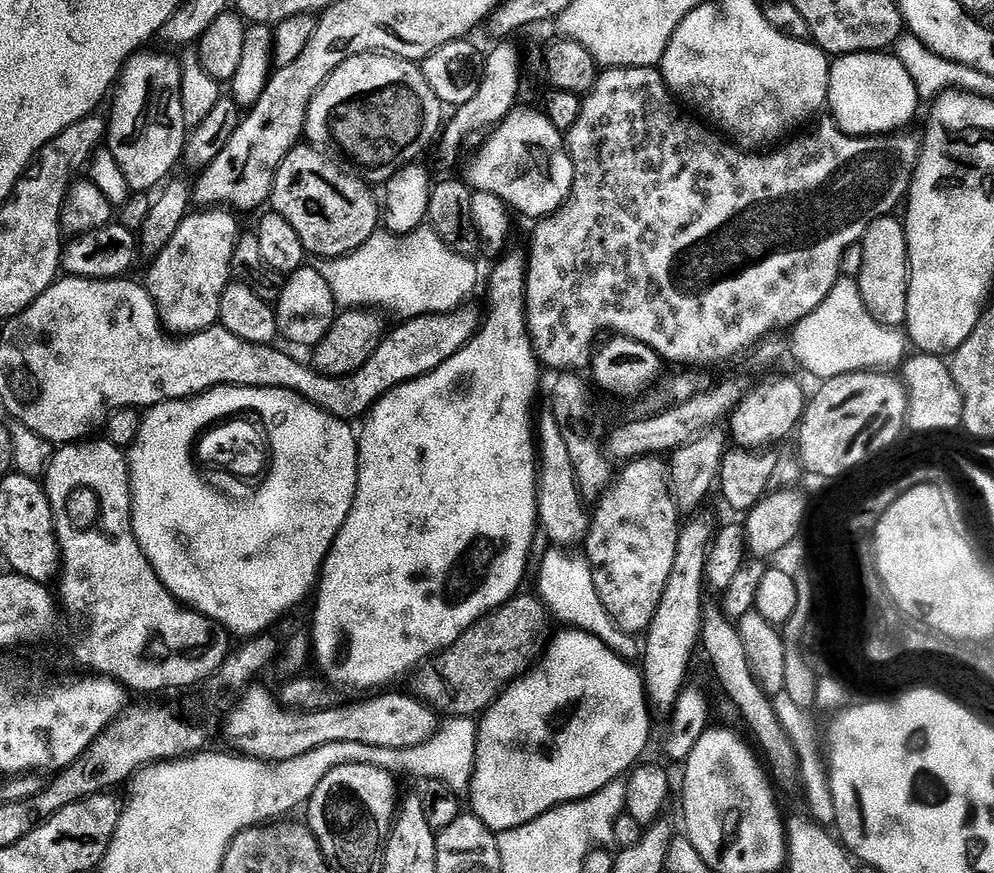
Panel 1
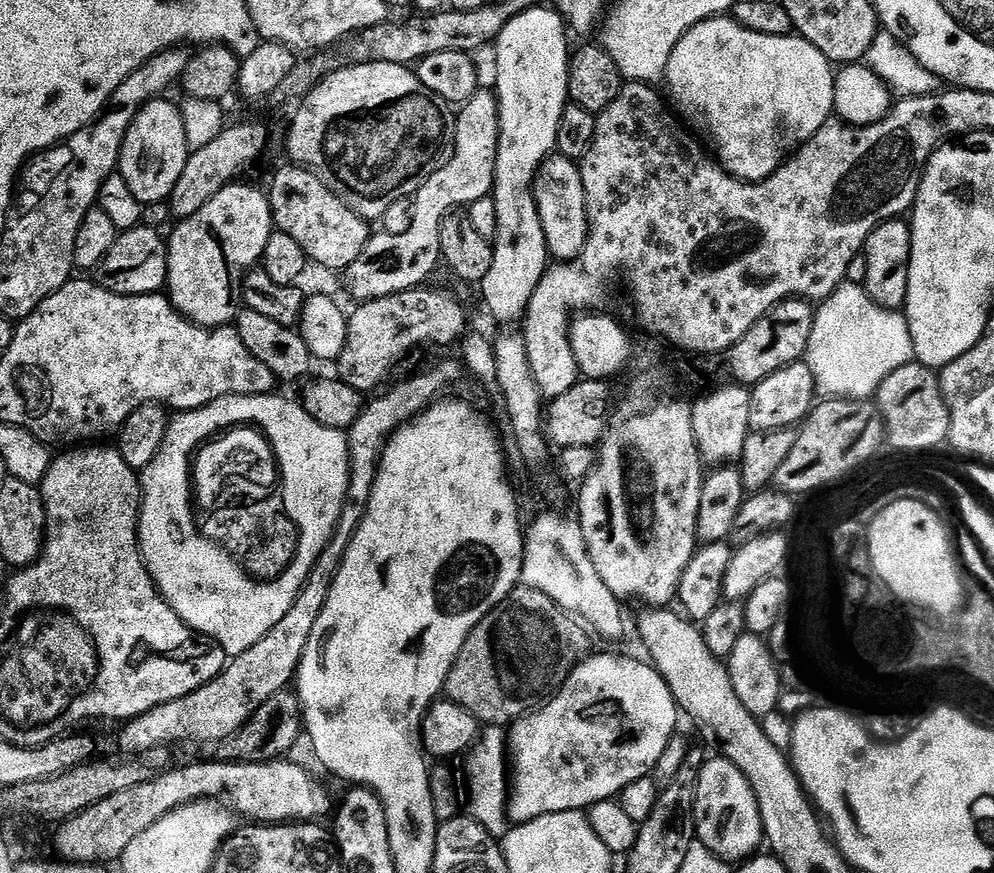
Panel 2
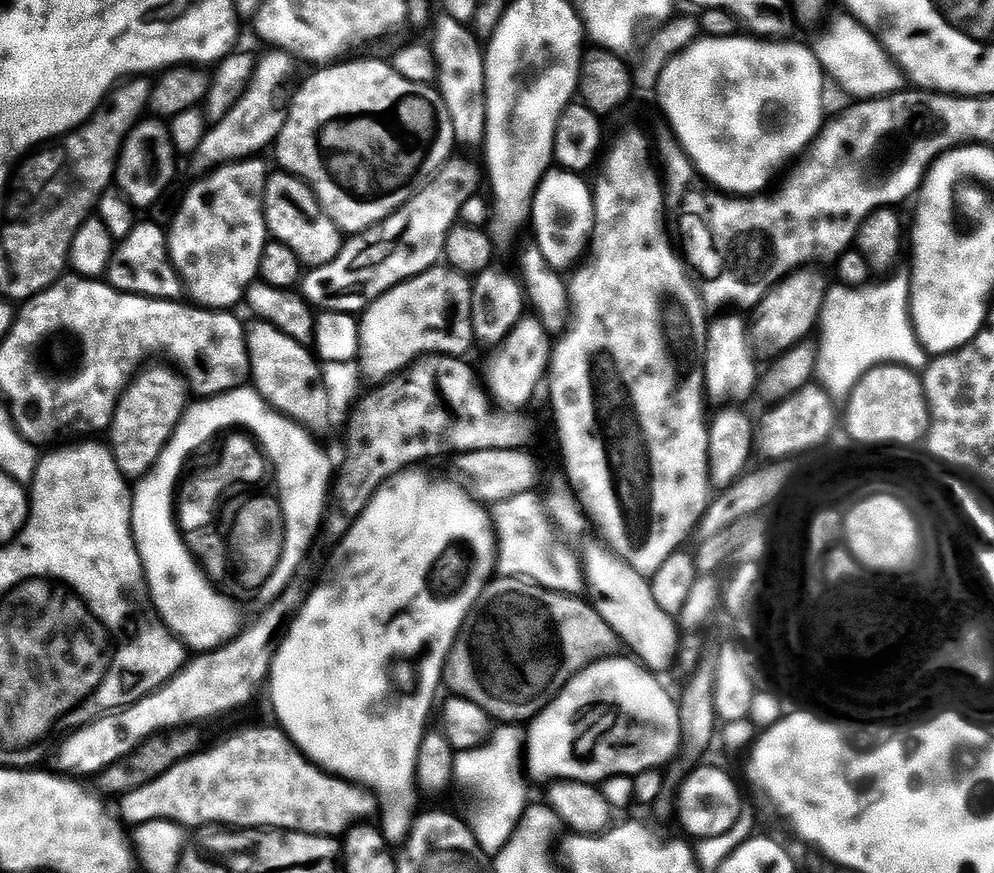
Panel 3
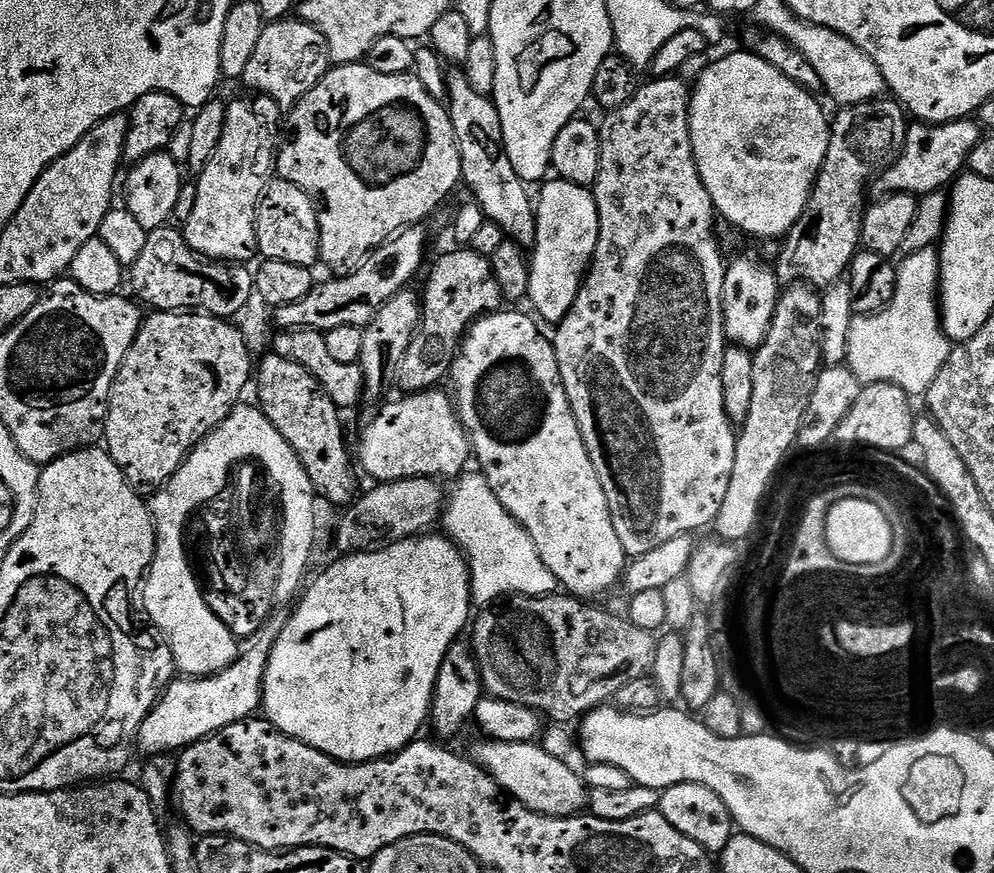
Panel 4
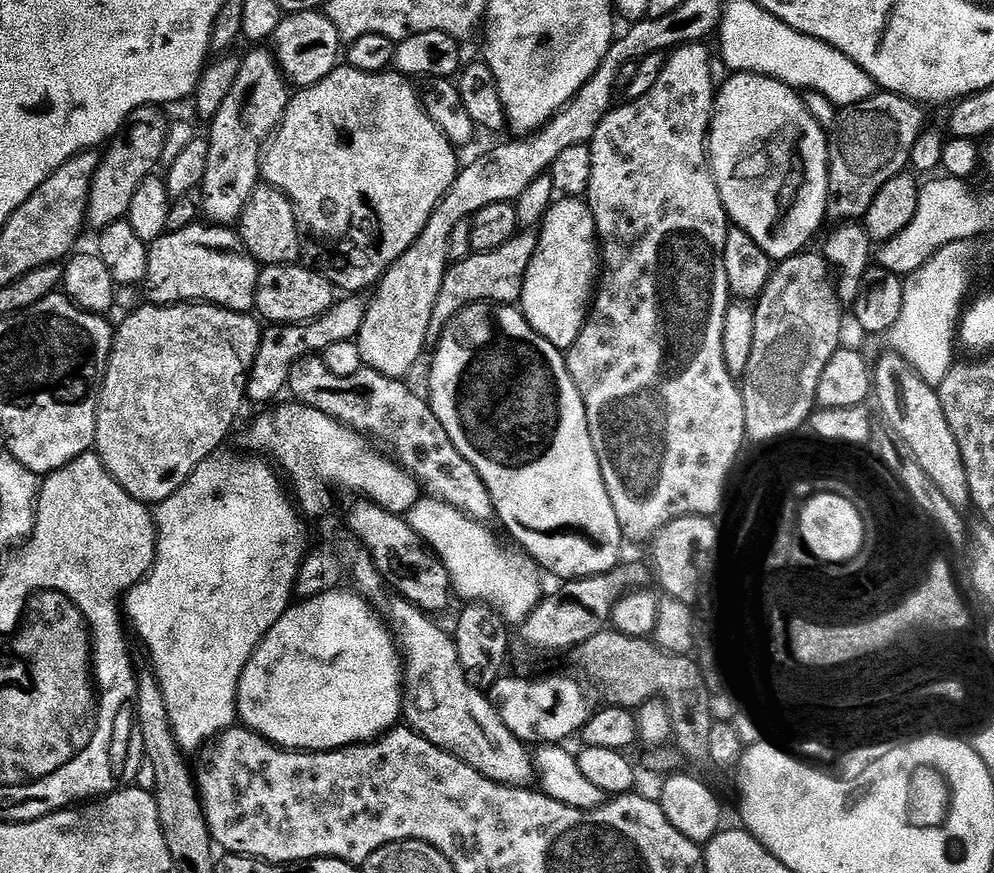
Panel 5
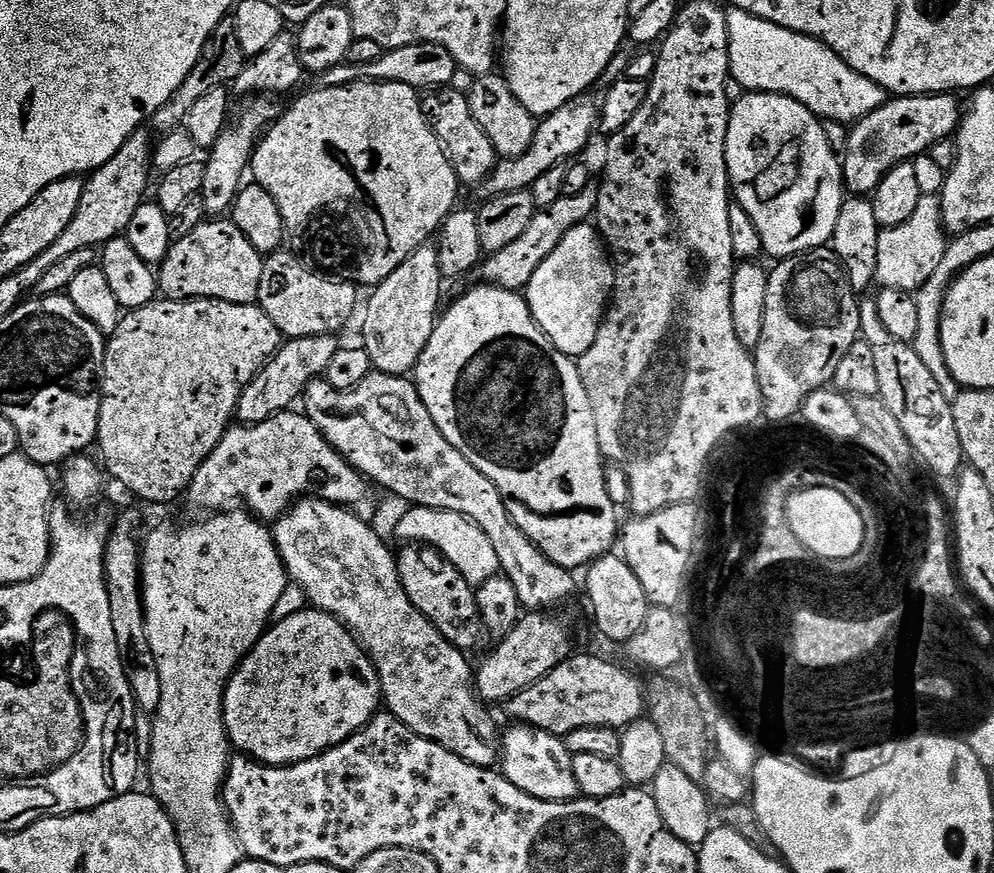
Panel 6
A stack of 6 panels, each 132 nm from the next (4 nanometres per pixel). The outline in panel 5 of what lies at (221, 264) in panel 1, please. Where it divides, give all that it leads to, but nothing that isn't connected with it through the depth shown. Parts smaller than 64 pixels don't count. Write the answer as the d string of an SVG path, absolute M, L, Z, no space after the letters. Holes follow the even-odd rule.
M256 46L251 50L252 53L248 57L244 56L241 59L241 69L238 70L237 81L234 82L234 86L230 89L230 94L227 95L226 100L222 102L221 109L218 110L216 116L212 117L210 120L210 125L212 125L212 133L206 136L208 145L210 146L210 158L206 162L206 178L204 179L202 185L202 193L204 192L204 212L209 216L207 219L211 221L213 225L216 226L232 226L239 221L242 210L246 206L246 202L250 198L250 194L254 194L256 185L261 183L262 180L262 161L266 151L266 145L271 141L275 131L280 127L280 121L284 118L284 111L288 109L288 101L290 99L290 89L289 81L286 79L283 72L280 71L280 65L276 63L275 55L271 51L267 52L267 47Z

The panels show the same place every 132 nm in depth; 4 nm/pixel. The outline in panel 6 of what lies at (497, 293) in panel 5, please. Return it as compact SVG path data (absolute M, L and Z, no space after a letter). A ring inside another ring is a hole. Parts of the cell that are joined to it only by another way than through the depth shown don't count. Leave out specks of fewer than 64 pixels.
M589 186L578 194L559 196L550 206L537 210L530 226L526 226L526 231L516 241L510 242L510 246L506 246L506 250L491 253L479 265L478 273L480 272L481 276L479 279L494 288L505 288L510 292L523 293L528 287L530 278L534 278L534 270L538 270L538 266L542 266L542 262L546 262L546 258L550 258L554 246L558 246L558 242L565 234L575 224L589 223L595 217L597 202L596 188Z

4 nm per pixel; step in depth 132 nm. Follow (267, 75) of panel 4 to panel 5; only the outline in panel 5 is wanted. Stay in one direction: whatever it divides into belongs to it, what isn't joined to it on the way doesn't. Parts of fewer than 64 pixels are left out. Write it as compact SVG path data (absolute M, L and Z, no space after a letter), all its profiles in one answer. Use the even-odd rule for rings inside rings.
M320 10L293 12L281 19L274 37L274 55L280 71L297 89L308 88L326 78L341 63L342 41L334 22Z

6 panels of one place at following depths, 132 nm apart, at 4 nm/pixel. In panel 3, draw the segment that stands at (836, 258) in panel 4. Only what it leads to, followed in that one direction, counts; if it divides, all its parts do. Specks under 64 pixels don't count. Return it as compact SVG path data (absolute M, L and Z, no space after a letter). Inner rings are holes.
M819 267L797 268L765 294L755 313L756 321L753 319L750 324L750 339L761 353L762 351L776 352L775 354L789 352L794 345L805 343L811 337L808 336L811 332L813 335L814 329L820 323L822 306L826 302L826 294L830 287L830 281L816 268Z

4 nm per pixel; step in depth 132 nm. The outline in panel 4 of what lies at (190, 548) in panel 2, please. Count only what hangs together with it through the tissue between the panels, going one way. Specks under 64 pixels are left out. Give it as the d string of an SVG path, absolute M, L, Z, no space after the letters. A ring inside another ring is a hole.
M236 407L184 459L175 477L150 500L152 519L156 522L156 553L142 584L144 608L148 611L147 619L151 627L167 640L177 669L188 678L213 676L215 672L228 668L236 660L238 647L236 648L236 640L232 637L231 630L216 617L215 607L200 604L200 596L196 596L196 584L192 584L192 576L188 576L188 567L184 565L184 552L180 552L180 524L185 515L180 509L180 488L186 499L192 500L196 496L198 503L211 505L216 484L225 480L229 466L244 458L260 456L264 464L272 470L276 480L284 486L288 528L292 528L292 532L296 532L296 528L304 532L304 524L296 524L296 520L318 520L318 497L312 491L312 483L298 454L294 454L290 442L286 442L286 438L282 438L282 434L274 430L270 418L266 418L259 407L244 407Z

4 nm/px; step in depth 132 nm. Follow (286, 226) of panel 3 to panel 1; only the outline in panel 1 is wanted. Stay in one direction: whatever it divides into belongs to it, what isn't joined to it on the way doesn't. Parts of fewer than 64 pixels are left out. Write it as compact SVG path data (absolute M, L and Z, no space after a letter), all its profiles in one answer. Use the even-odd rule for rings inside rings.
M297 146L286 154L272 183L270 208L294 226L305 253L324 256L320 258L346 256L362 247L381 227L382 208L365 181L351 171L343 172L334 161L316 151L320 150Z

